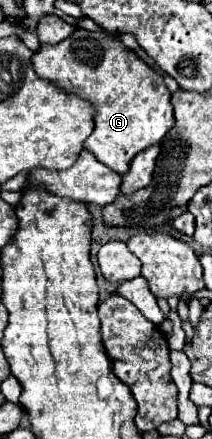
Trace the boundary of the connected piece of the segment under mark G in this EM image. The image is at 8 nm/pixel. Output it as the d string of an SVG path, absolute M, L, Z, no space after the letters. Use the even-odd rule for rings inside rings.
M76 29L56 45L42 45L34 53L32 65L40 77L56 81L62 89L80 95L96 107L96 127L84 147L120 175L128 171L136 153L160 143L174 125L170 91L162 85L162 77L112 35Z

